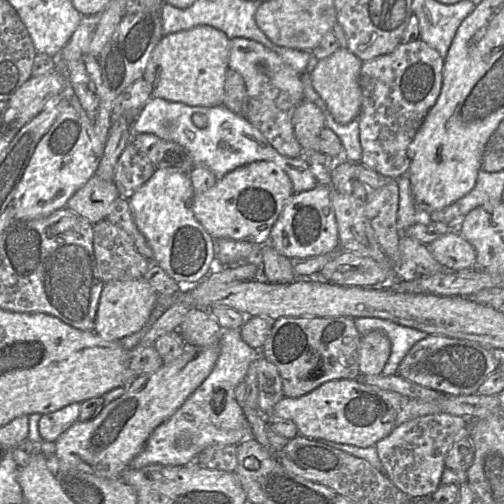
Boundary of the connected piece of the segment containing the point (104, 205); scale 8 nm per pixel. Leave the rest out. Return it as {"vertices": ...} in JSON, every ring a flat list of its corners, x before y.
{"vertices":[[93,175,85,185,67,201,66,208,88,220,91,224,106,218,119,192,114,181,106,181]]}

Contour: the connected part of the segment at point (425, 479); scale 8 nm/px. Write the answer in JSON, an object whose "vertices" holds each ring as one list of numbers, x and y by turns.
{"vertices":[[447,413,429,414,396,427,375,444,384,473,390,481,410,498,430,498,441,484,445,459,453,443,468,435,465,418]]}

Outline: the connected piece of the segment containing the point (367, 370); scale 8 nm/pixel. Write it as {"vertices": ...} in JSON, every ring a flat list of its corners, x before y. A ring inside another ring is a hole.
{"vertices":[[375,330,361,336,358,348,360,374,381,374,390,352,391,342,384,332]]}

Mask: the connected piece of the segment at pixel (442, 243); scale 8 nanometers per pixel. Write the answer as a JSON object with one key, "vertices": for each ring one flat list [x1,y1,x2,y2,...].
{"vertices":[[450,231,427,244,433,258,449,270,474,269,476,252,457,231]]}

